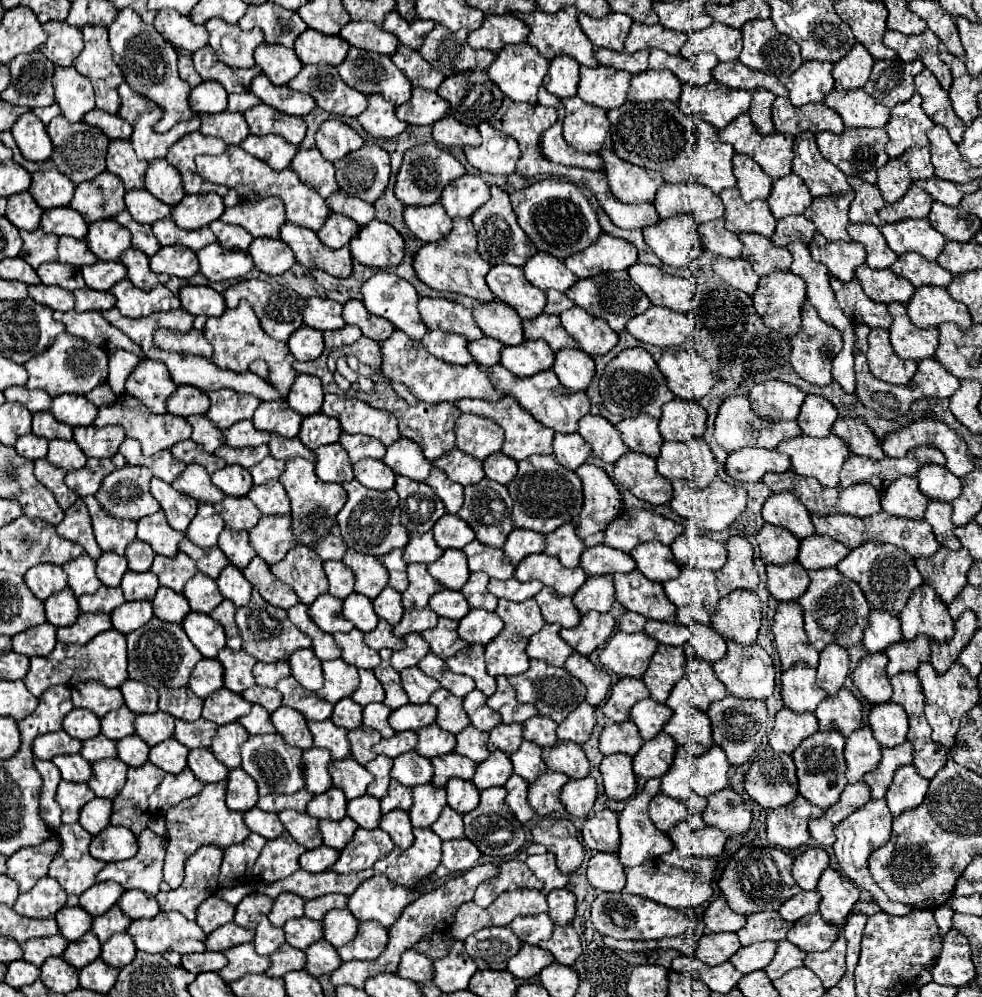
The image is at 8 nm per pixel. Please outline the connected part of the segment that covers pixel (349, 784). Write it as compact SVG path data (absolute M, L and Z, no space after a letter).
M351 756L341 762L329 762L329 774L333 778L333 786L341 788L347 800L363 796L373 780L373 774Z

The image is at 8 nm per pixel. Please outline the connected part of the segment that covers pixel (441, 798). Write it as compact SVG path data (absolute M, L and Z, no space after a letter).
M423 784L423 786L415 786L413 788L413 806L409 810L409 816L411 816L411 824L415 828L427 828L431 826L443 806L447 804L445 800L445 788L435 788L431 784Z

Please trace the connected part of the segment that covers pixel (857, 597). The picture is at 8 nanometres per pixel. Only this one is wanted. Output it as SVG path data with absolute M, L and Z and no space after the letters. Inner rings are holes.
M837 568L811 570L811 584L807 592L799 598L799 604L805 610L805 632L811 644L821 652L829 644L839 644L841 648L851 648L863 640L863 630L867 626L869 604L857 582L839 574Z

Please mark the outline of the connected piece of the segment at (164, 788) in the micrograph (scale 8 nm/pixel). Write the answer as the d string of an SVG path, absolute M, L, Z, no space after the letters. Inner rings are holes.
M189 768L179 774L165 774L163 782L149 796L149 808L155 816L165 816L165 812L177 802L191 798L203 790L203 784L193 776Z

